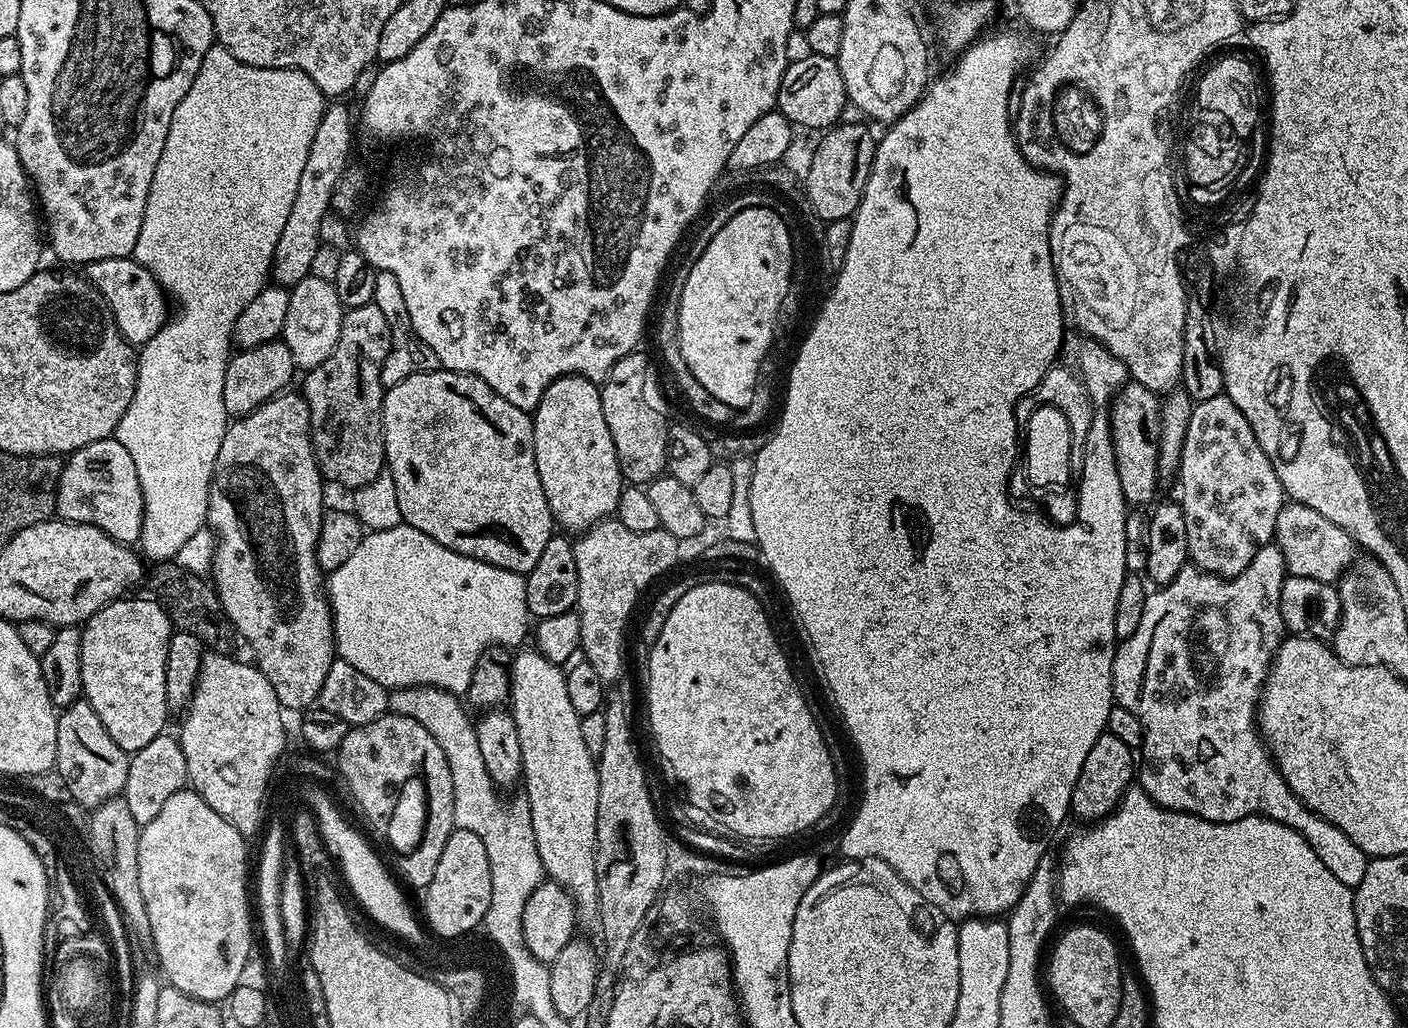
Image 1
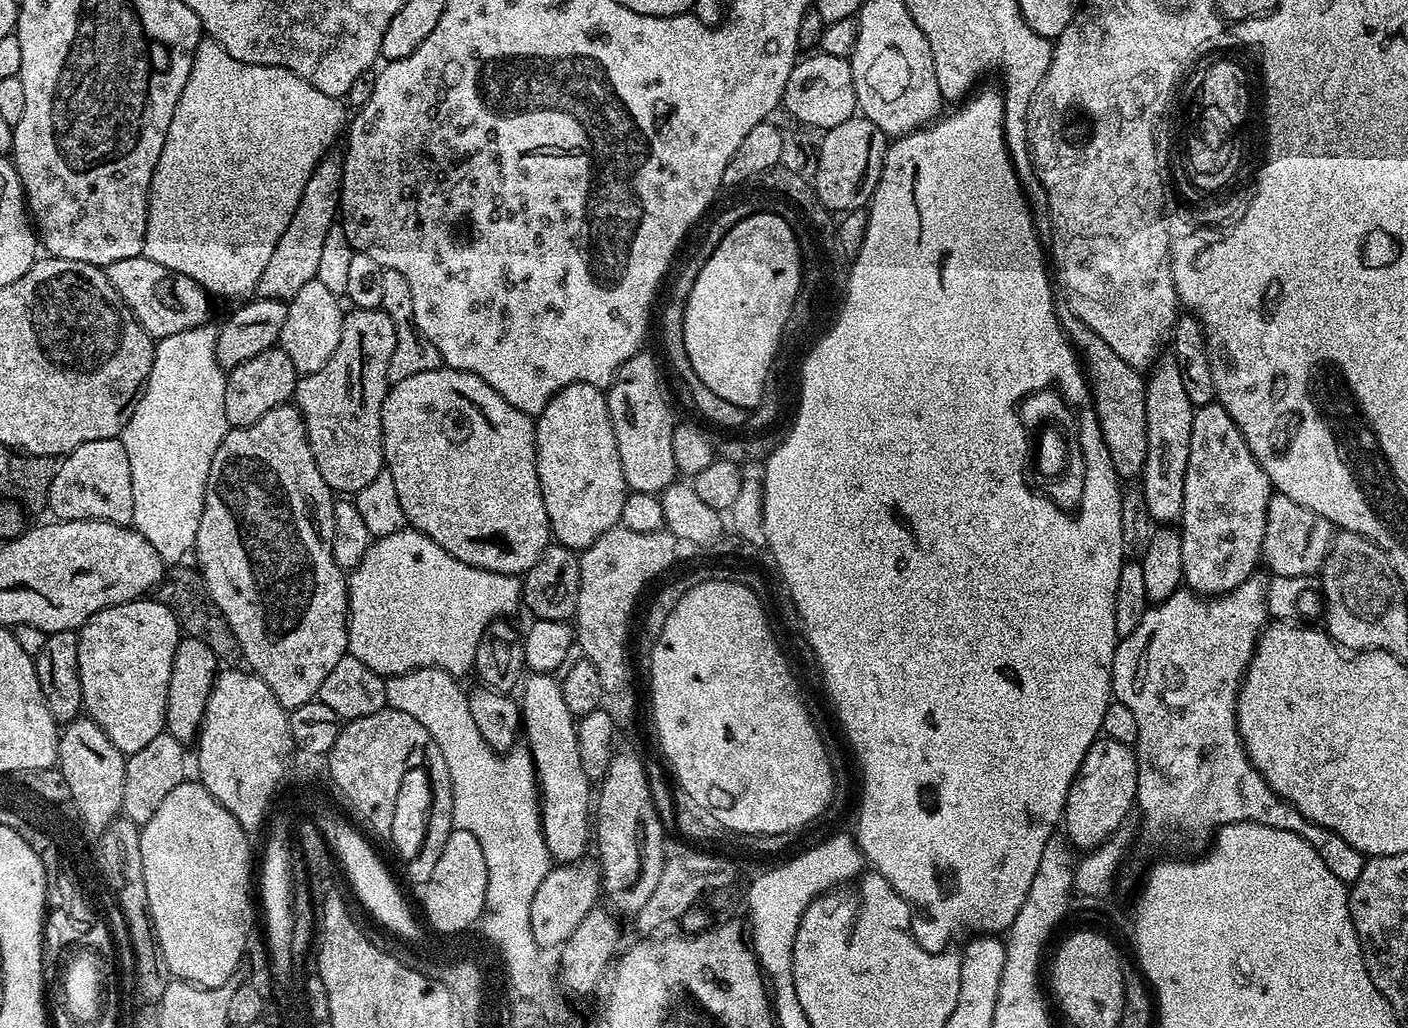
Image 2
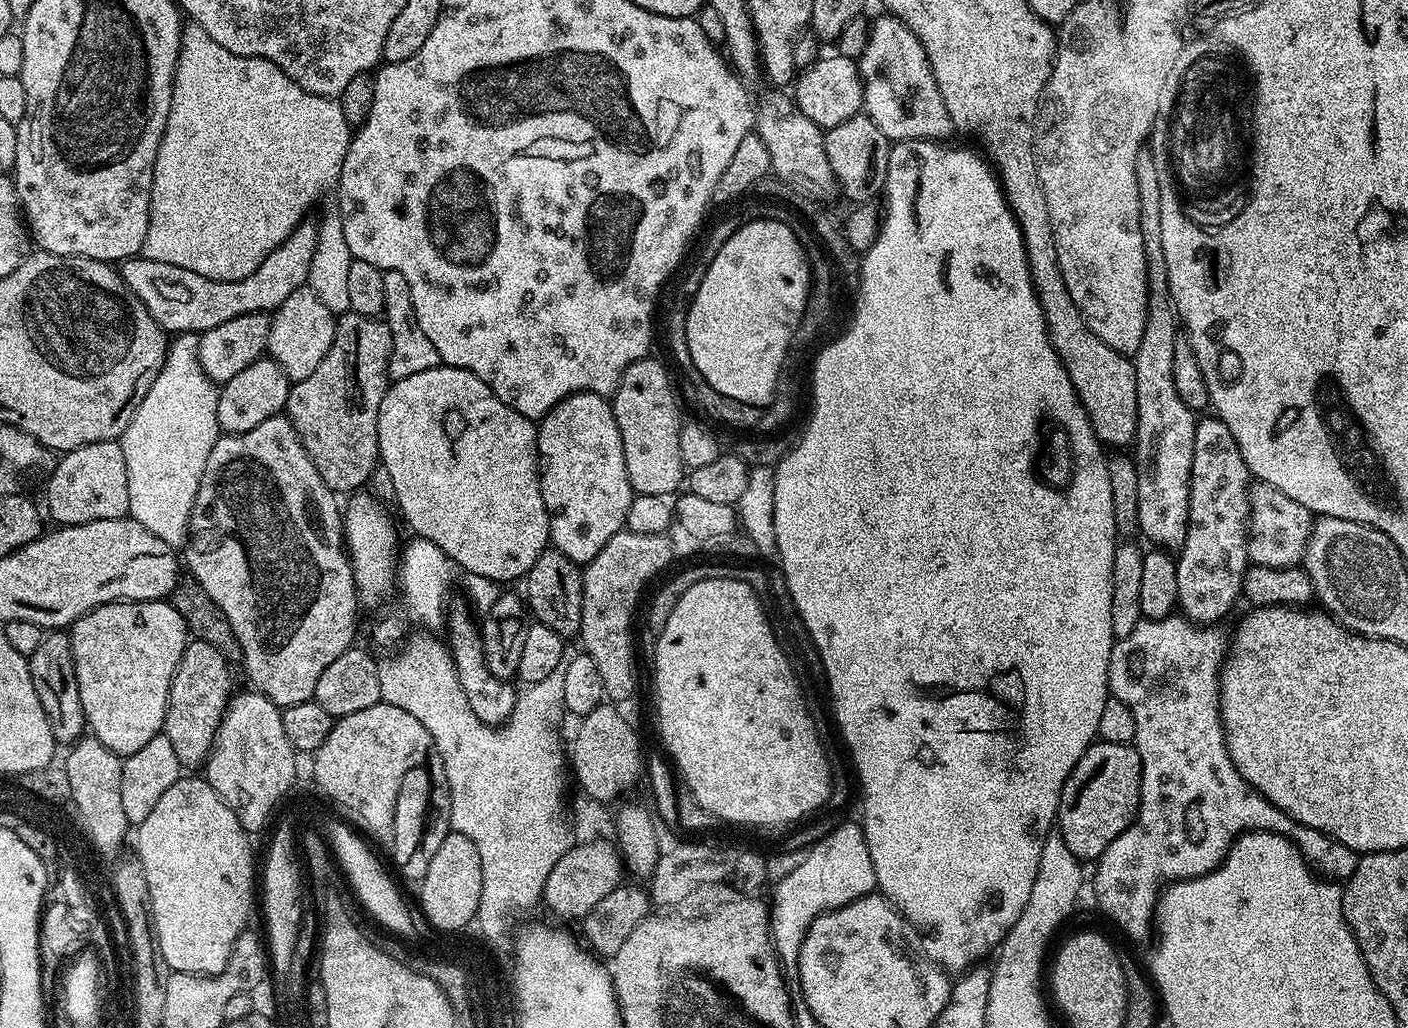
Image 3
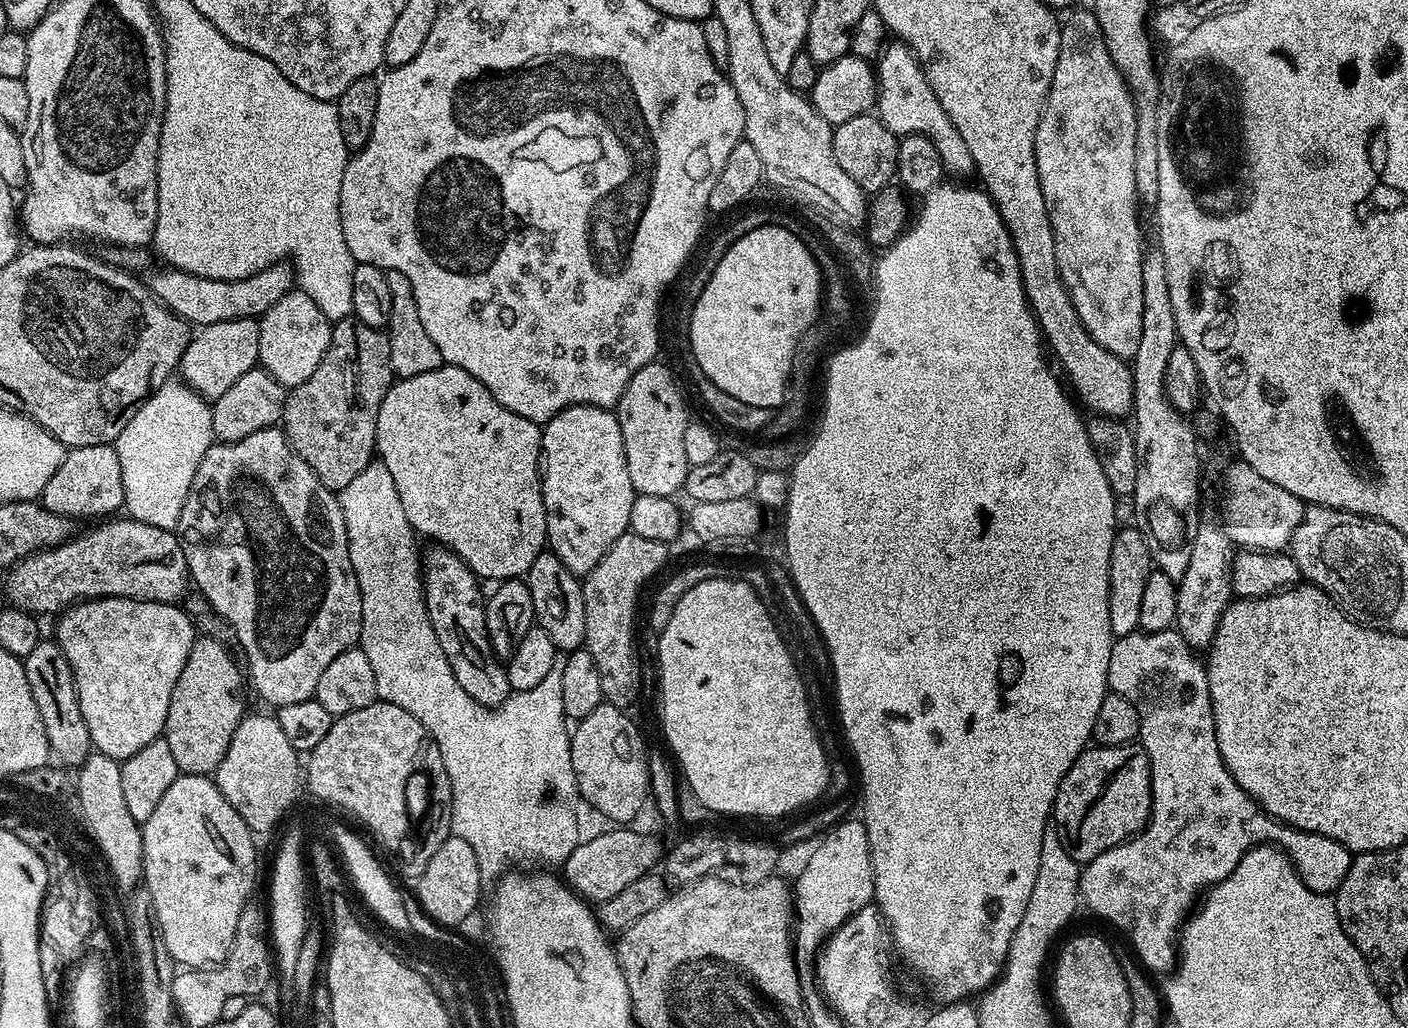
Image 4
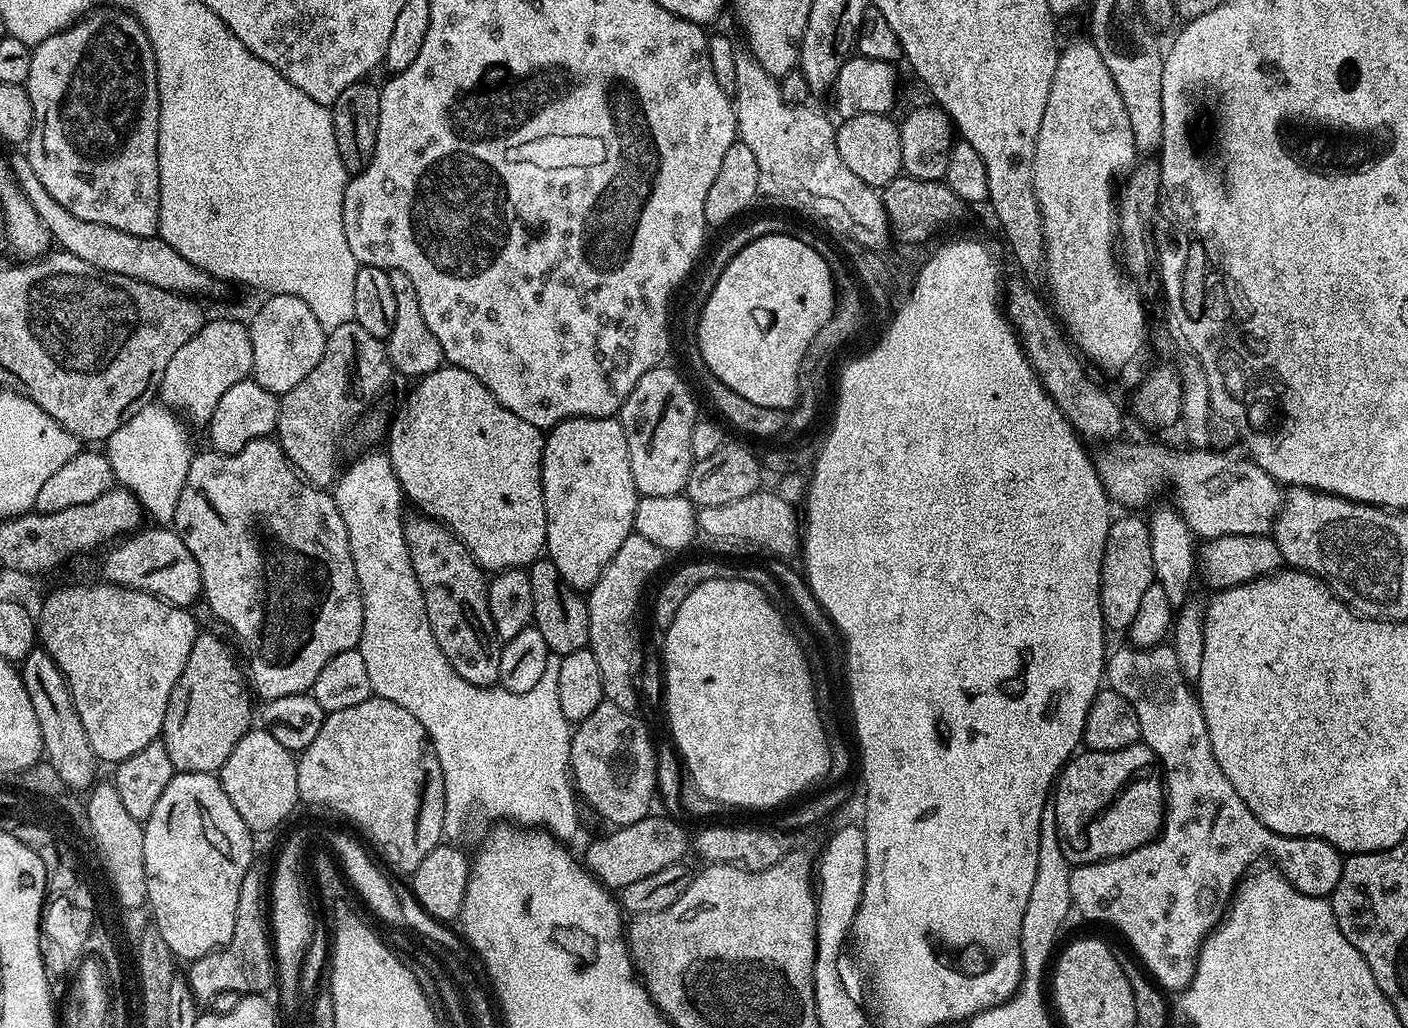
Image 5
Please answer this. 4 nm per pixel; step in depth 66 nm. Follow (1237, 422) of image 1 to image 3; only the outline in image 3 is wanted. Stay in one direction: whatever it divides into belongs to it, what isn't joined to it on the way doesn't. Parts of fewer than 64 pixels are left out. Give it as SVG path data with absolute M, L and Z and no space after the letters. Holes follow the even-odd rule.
M1209 416L1210 418L1199 419L1195 430L1195 444L1194 444L1194 462L1191 464L1191 498L1190 498L1190 522L1188 523L1186 540L1183 546L1178 550L1176 561L1176 575L1178 577L1178 600L1177 605L1181 610L1181 613L1189 620L1210 626L1219 623L1234 606L1236 600L1239 601L1243 591L1244 576L1250 566L1248 558L1248 546L1250 543L1250 517L1251 517L1251 495L1250 495L1250 483L1252 480L1251 472L1248 471L1248 466L1241 454L1241 450L1238 448L1237 442L1234 440L1234 436L1230 433L1230 428L1225 423L1221 422L1217 416Z

